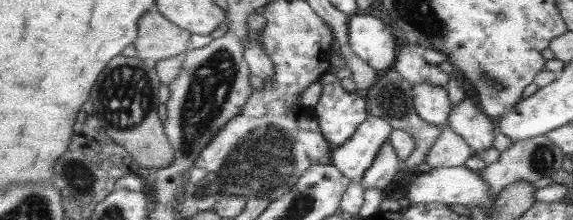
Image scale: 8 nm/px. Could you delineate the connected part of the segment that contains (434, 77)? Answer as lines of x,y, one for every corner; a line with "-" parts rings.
406,42
396,59
393,68
399,71
403,78
406,78
413,87
420,85
422,82
430,82
431,84
447,87
451,77
448,73
444,73
437,65
430,65
420,53
418,53
418,45

